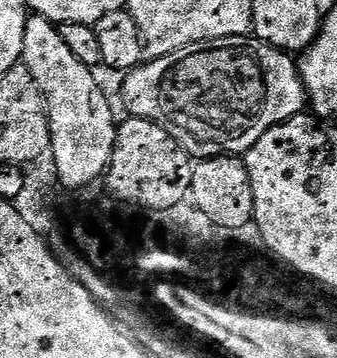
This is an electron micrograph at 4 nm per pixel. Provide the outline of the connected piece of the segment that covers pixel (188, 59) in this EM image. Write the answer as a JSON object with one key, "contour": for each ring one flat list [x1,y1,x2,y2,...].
{"contour":[[237,35,236,37,224,37,223,39,209,39,208,41,204,41,203,43,193,43,192,45,188,45,184,49,176,49,172,53,168,53,167,55,162,55,158,59,150,59,149,61,143,62,142,66,134,68,133,71,125,72,125,79,123,81,123,87,120,94,120,100,124,106,127,107,129,114,136,118,146,118,155,122,156,125,160,125,164,130,167,131,168,134,171,135,175,141,181,145,184,150,186,150,191,157,195,160,201,161,203,159,215,159,218,155,233,155,235,157,245,156,245,153,248,149,252,149,252,145,256,145,256,141,260,141,260,137,264,137,264,133,268,133,268,129,272,129,276,126,277,123,283,123,284,121,288,121,292,117,296,117,297,115,303,114,307,110,308,100,306,97,306,86,302,83,302,76,300,74,300,67,297,62,294,63,289,54,285,51,279,51,277,47,270,47,267,43,261,43,259,39,253,38,250,35]]}

